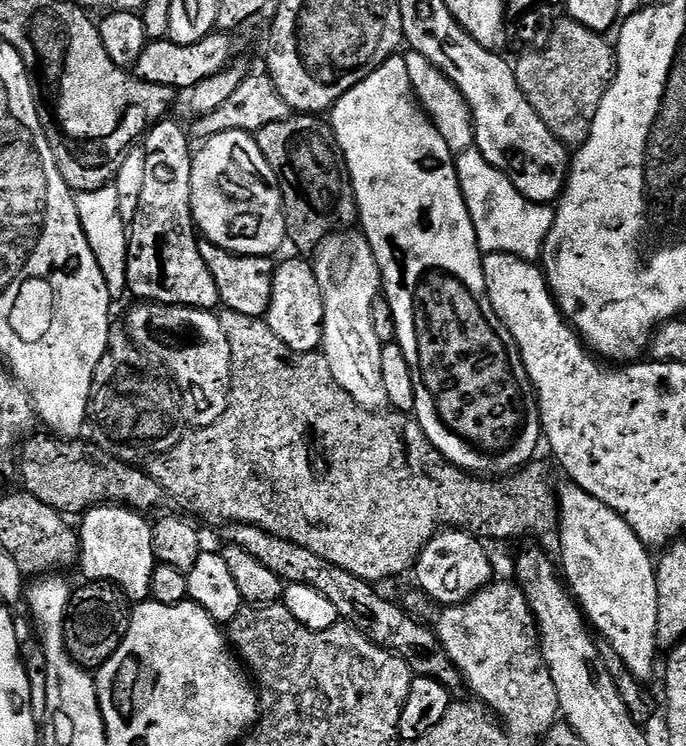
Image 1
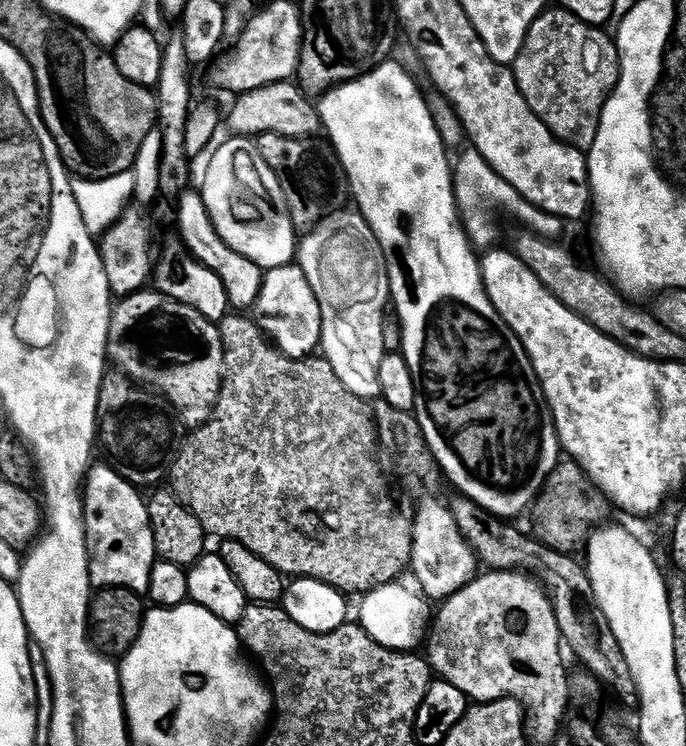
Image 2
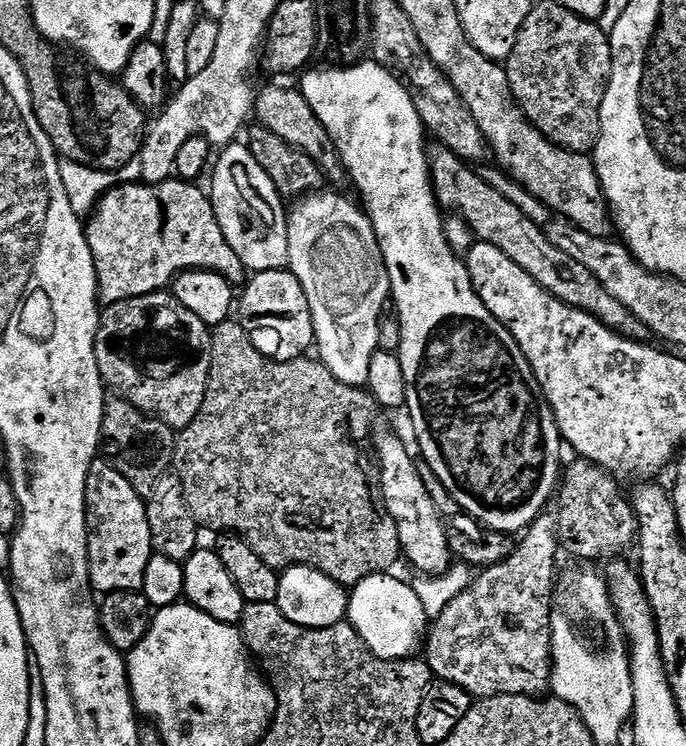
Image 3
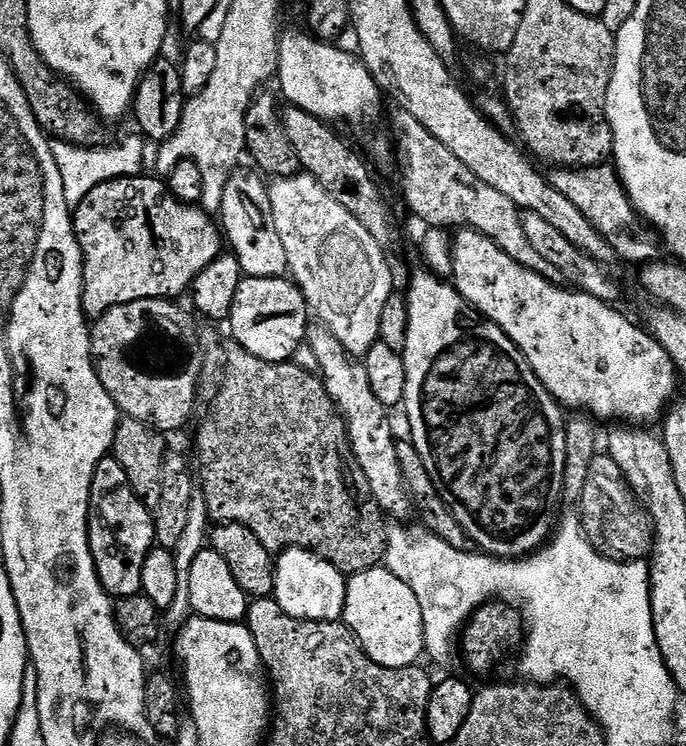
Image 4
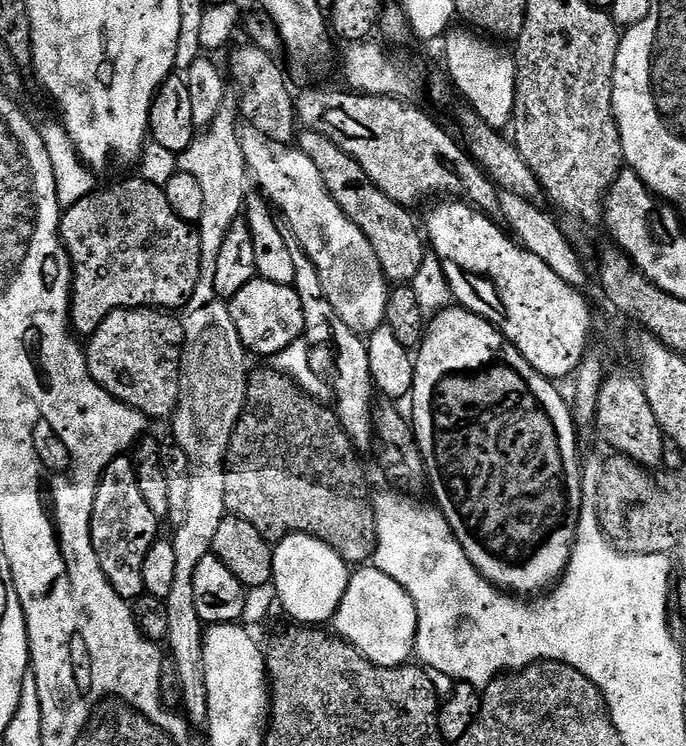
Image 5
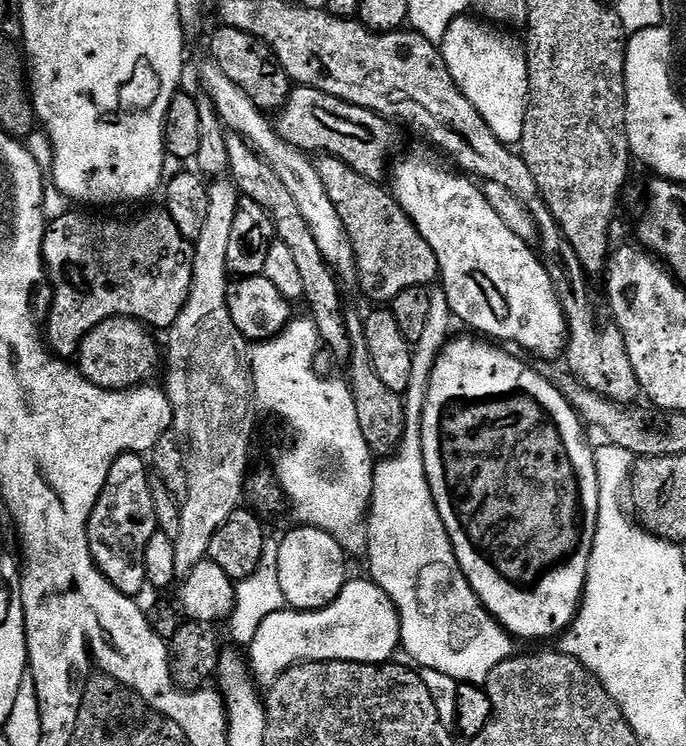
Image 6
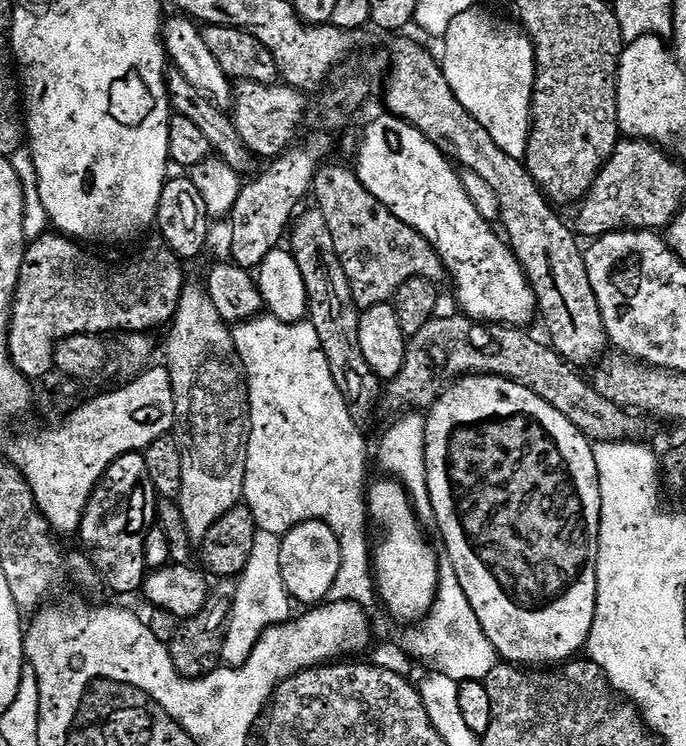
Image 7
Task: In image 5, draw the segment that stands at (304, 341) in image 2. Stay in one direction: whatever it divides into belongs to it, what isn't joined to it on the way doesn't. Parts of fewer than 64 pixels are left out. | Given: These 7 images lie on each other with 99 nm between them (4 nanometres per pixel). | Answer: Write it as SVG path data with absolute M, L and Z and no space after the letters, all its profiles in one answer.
M254 279L238 294L234 294L230 301L230 307L234 320L234 326L238 330L238 338L244 344L249 353L257 352L260 356L273 358L282 350L286 350L291 343L304 336L304 311L302 310L302 298L298 298L295 287L290 284L279 284L269 280Z

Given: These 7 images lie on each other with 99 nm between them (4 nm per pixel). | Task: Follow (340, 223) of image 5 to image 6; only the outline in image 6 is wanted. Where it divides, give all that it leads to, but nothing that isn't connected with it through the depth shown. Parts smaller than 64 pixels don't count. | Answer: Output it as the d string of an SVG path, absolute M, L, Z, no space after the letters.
M211 58L205 60L205 64L200 68L200 80L204 83L203 91L212 99L216 113L220 115L220 123L229 133L235 134L241 140L247 140L259 156L273 168L274 173L278 174L283 185L290 190L290 195L294 198L299 213L306 220L306 226L313 234L314 242L324 256L324 260L345 285L346 283L353 285L358 276L355 253L352 250L348 232L337 218L334 204L330 202L330 198L326 198L326 190L322 186L322 180L318 178L315 163L305 153L285 143L277 135L273 121L264 117L267 116L265 109L254 106L254 102L250 102L250 97L234 82L230 82L226 74L222 74L215 60Z

